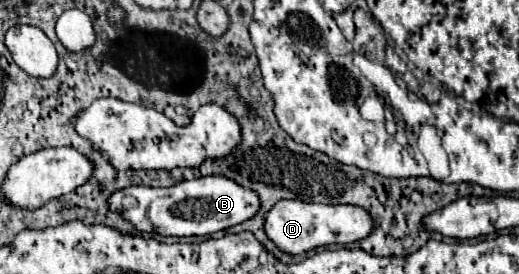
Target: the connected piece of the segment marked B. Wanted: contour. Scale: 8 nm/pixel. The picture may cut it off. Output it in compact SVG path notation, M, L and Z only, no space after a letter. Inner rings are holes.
M206 176L180 182L170 188L146 188L130 186L110 198L110 208L118 210L126 220L130 220L140 232L158 232L164 236L206 236L212 232L226 230L230 226L242 224L254 218L260 210L260 196L240 186L238 182L224 176ZM130 196L136 200L136 206L124 208L122 200Z

